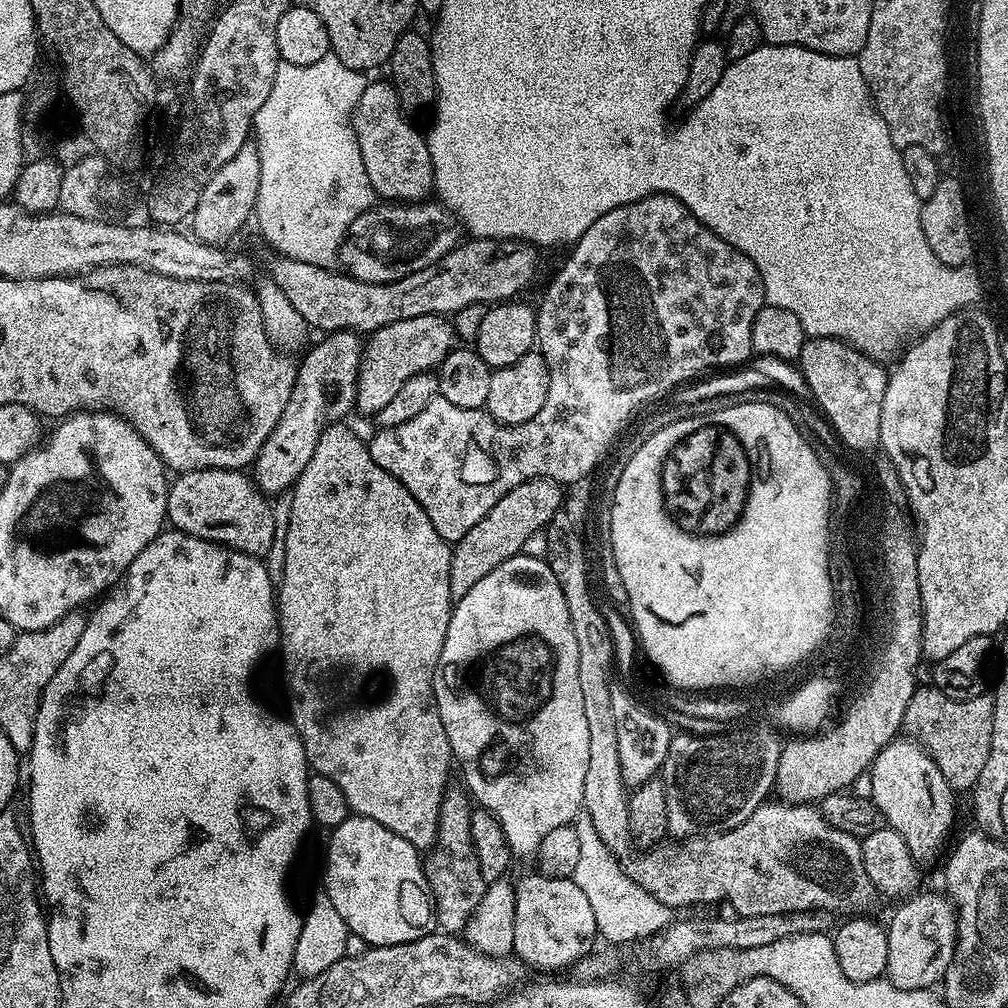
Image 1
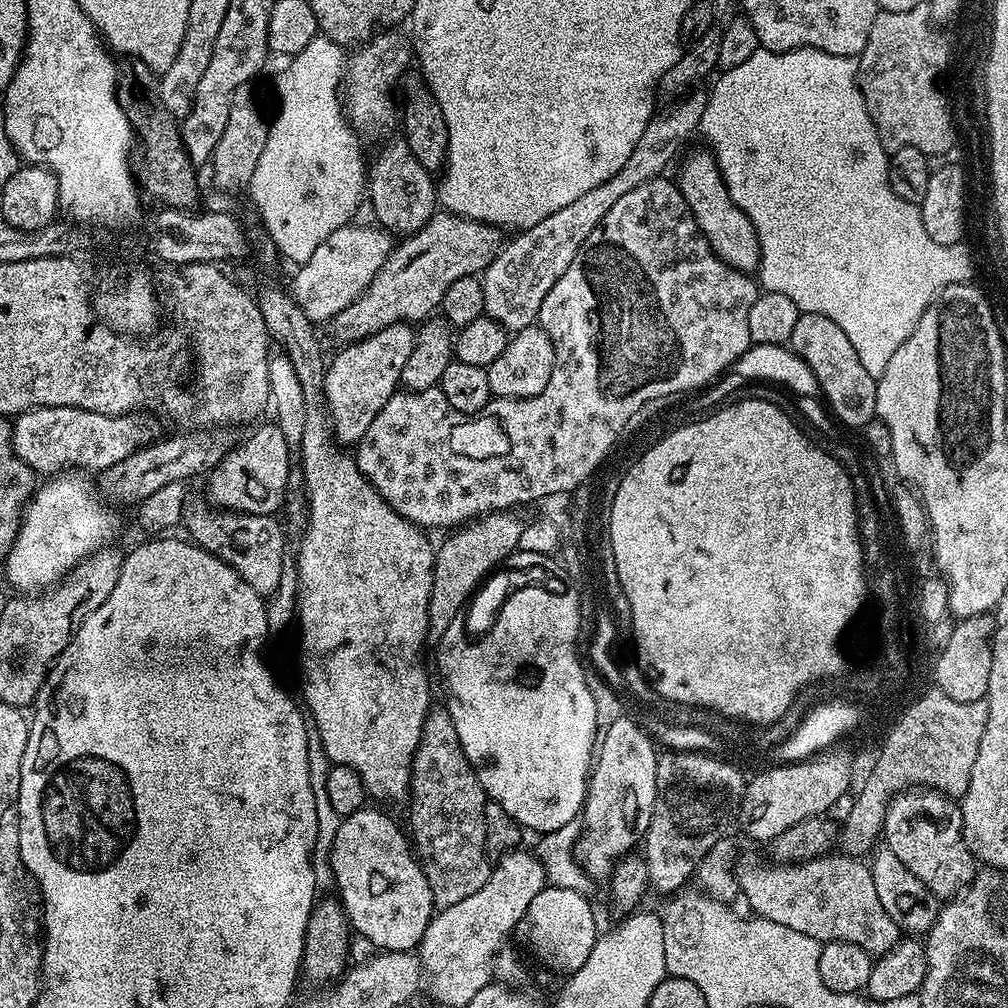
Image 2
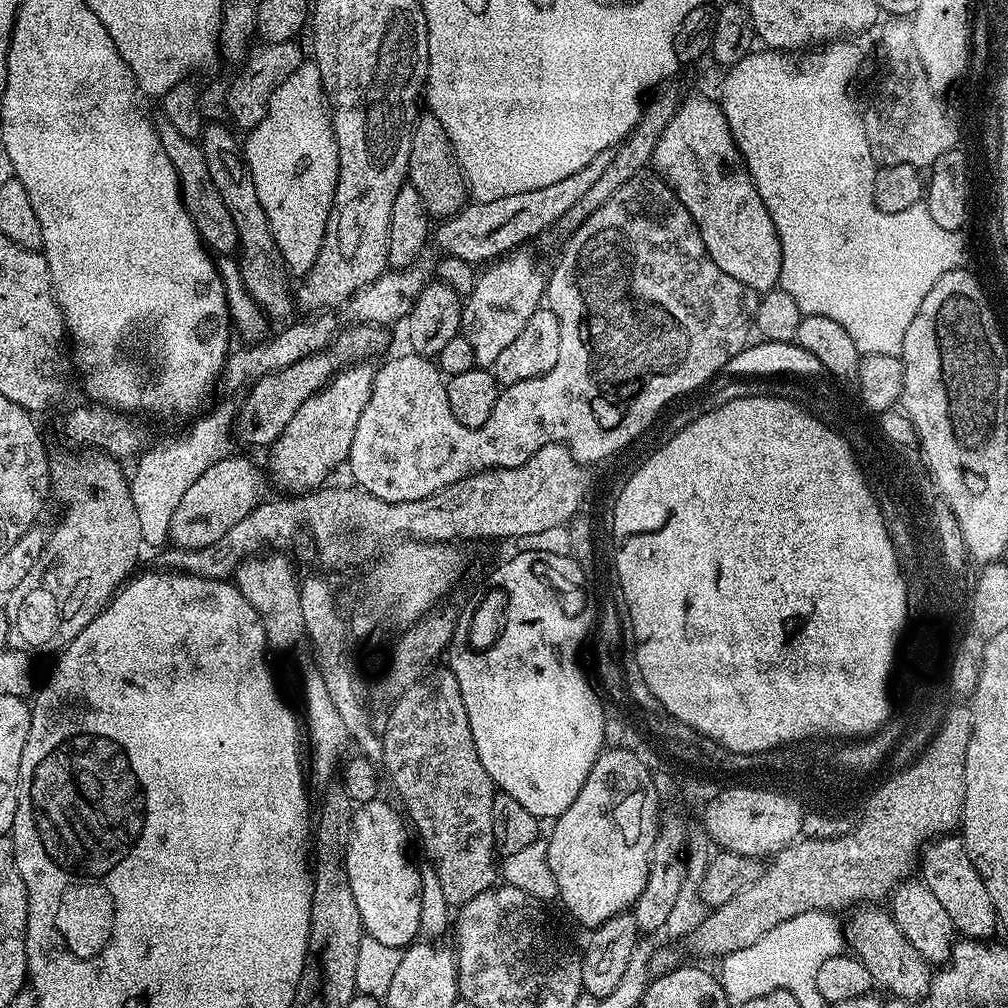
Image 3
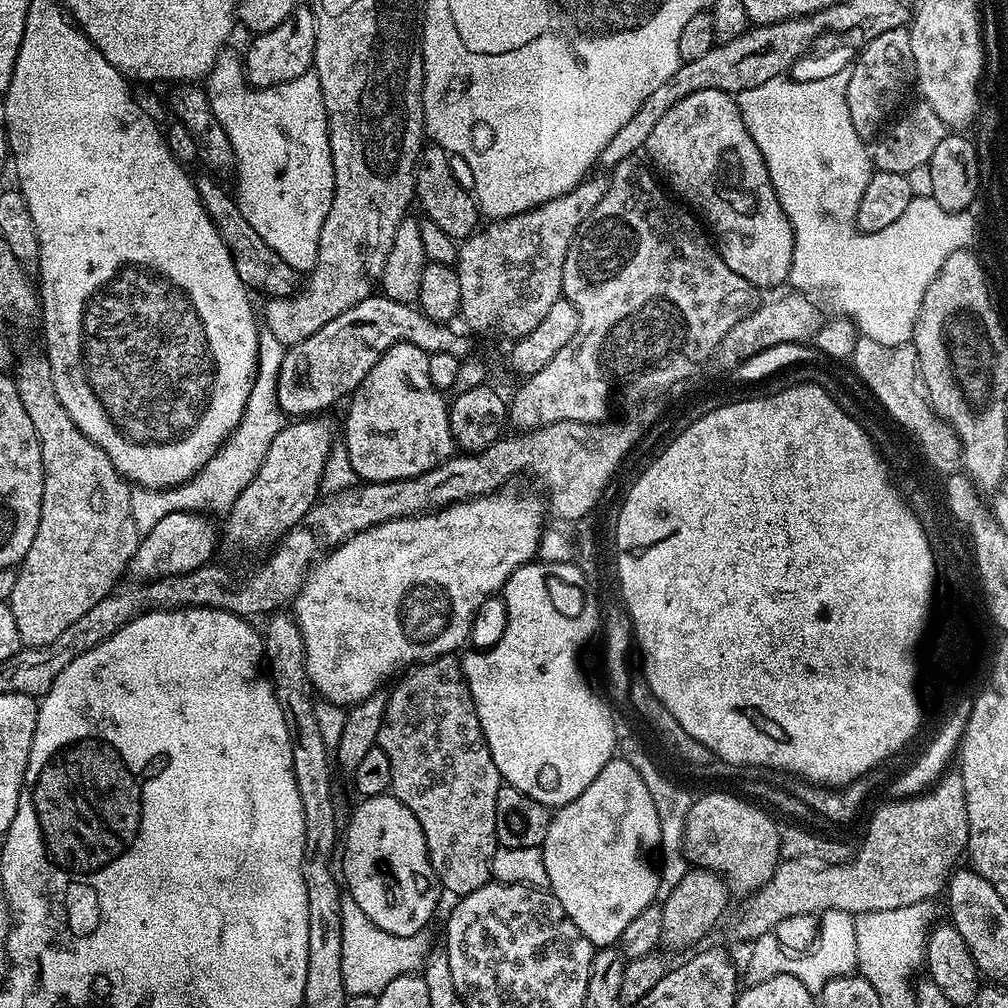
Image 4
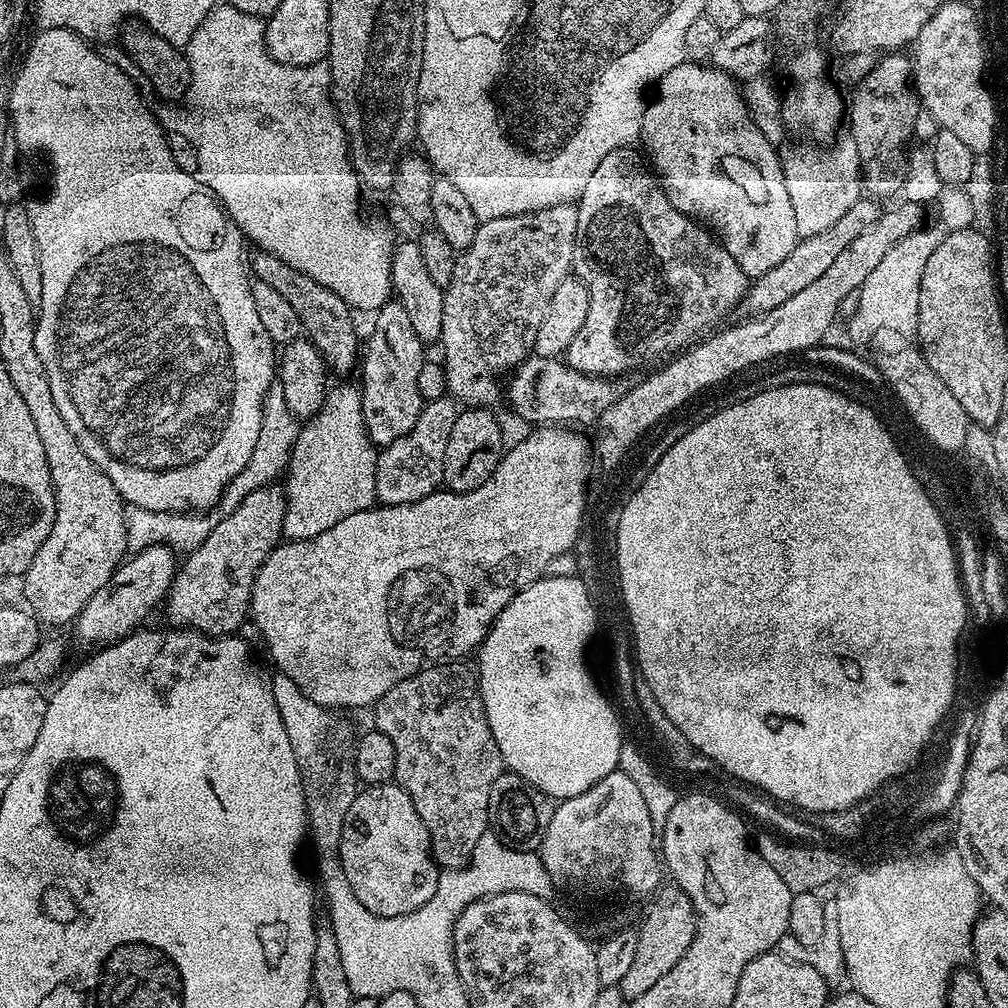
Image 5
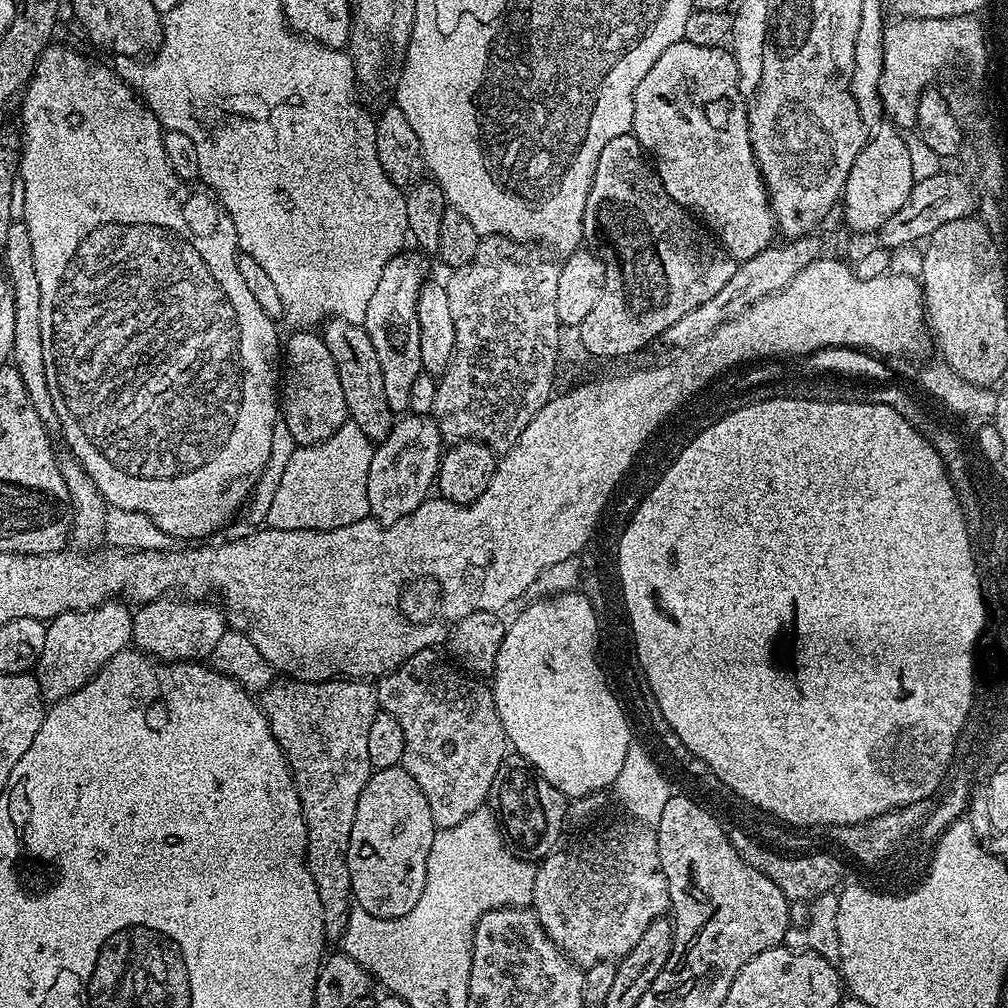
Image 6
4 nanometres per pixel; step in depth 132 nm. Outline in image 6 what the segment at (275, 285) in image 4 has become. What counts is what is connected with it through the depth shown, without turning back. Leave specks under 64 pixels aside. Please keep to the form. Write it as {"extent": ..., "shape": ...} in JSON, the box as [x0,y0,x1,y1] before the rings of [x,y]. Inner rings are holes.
{"extent":[322,319,394,442],"shape":[[[329,319],[323,325],[322,335],[326,350],[336,363],[338,382],[342,382],[342,398],[346,398],[351,423],[357,424],[374,442],[385,440],[394,423],[392,407],[386,402],[386,390],[382,386],[382,366],[378,366],[378,354],[374,342],[370,342],[368,333],[358,324],[348,321]]]}

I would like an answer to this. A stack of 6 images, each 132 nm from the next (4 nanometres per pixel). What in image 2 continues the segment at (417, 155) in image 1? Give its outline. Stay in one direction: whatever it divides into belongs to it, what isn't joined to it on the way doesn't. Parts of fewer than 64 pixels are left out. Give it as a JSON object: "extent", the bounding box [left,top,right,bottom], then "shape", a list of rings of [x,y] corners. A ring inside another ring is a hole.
{"extent":[366,139,438,238],"shape":[[[396,139],[381,143],[380,153],[373,160],[371,157],[366,168],[366,196],[369,201],[372,199],[375,223],[405,238],[422,230],[438,211],[438,184],[433,173],[427,172],[422,162],[414,158],[407,139]]]}

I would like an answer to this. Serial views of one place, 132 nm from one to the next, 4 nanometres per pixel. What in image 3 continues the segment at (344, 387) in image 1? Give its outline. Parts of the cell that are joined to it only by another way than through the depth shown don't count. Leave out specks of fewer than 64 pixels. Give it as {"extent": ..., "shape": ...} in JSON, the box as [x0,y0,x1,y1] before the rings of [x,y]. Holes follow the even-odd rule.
{"extent":[168,454,266,552],"shape":[[[229,454],[223,460],[214,462],[198,478],[198,482],[190,485],[190,490],[182,494],[182,502],[178,502],[178,510],[174,510],[174,518],[170,518],[168,535],[177,549],[185,552],[198,550],[202,546],[210,546],[210,542],[218,542],[230,526],[242,522],[246,514],[250,514],[261,503],[260,491],[266,484],[266,476],[261,468],[244,456]]]}

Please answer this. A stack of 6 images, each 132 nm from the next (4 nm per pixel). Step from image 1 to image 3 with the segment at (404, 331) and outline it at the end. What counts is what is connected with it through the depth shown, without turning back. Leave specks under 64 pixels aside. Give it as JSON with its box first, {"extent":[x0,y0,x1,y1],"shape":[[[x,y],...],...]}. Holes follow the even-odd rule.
{"extent":[268,362,376,494],"shape":[[[360,362],[355,366],[349,367],[347,370],[341,370],[328,381],[324,387],[320,388],[310,398],[306,398],[306,402],[302,402],[302,406],[298,406],[298,410],[294,410],[294,418],[290,418],[290,422],[286,422],[286,426],[282,430],[282,434],[276,441],[270,445],[272,452],[268,456],[268,468],[270,480],[277,484],[280,488],[285,488],[288,494],[304,494],[309,490],[315,490],[325,483],[324,480],[336,467],[343,465],[350,454],[350,441],[354,438],[354,429],[358,426],[358,418],[362,414],[362,410],[366,406],[366,402],[370,402],[370,390],[374,386],[374,378],[376,377],[376,368],[368,362]]]}

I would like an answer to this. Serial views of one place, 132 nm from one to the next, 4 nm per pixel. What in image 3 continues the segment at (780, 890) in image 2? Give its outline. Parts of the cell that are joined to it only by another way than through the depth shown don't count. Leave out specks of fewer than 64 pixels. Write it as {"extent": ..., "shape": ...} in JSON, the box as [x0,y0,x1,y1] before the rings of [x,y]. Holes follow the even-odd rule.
{"extent":[844,902,933,1002],"shape":[[[865,902],[851,909],[852,917],[844,928],[844,939],[847,947],[851,949],[857,960],[862,961],[866,970],[870,970],[873,985],[885,988],[892,998],[910,1000],[913,1002],[923,1001],[927,997],[932,977],[933,965],[928,963],[910,942],[906,942],[906,934],[898,930],[891,911],[884,912],[872,902]]]}

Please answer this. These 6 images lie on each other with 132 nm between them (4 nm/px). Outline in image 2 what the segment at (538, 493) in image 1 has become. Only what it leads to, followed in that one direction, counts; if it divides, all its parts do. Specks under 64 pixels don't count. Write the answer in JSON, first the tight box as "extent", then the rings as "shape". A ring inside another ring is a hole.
{"extent":[428,510,525,641],"shape":[[[512,510],[487,513],[445,535],[448,537],[438,544],[428,607],[428,630],[433,641],[443,641],[445,634],[453,631],[452,623],[461,619],[476,589],[483,584],[489,573],[499,569],[507,557],[517,551],[518,538],[522,538],[525,521],[519,520],[516,514]]]}

